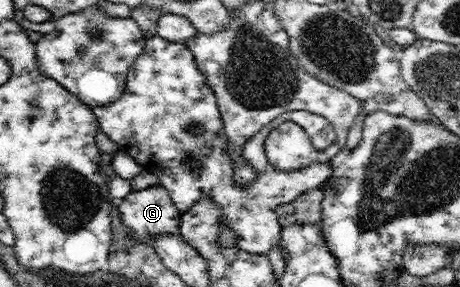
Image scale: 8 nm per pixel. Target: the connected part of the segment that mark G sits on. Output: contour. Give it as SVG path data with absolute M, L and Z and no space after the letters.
M157 182L142 191L131 191L118 207L122 224L126 233L133 239L151 244L155 235L177 235L179 233L179 217L182 213L174 205L167 189Z

